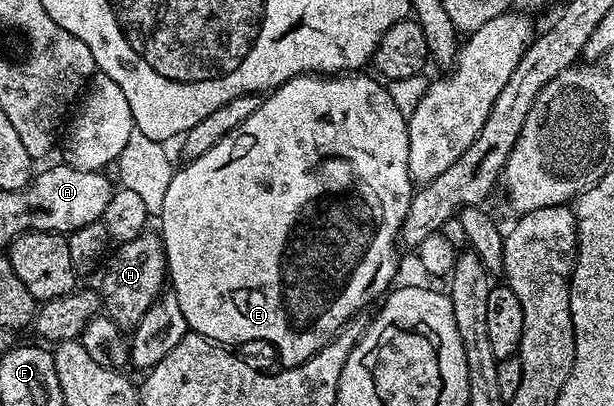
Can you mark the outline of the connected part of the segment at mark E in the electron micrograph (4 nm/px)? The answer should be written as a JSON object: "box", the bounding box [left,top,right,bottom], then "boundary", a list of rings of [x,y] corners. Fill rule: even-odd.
{"box":[158,74,414,368],"boundary":[[[309,74],[290,78],[282,87],[265,95],[254,114],[230,130],[206,154],[187,161],[183,165],[185,168],[177,167],[173,171],[158,217],[158,231],[164,241],[170,291],[178,298],[178,306],[182,306],[182,314],[186,314],[191,331],[225,346],[265,340],[276,347],[279,363],[285,368],[293,368],[318,354],[322,346],[336,337],[347,320],[360,314],[371,300],[379,301],[393,287],[396,244],[398,248],[400,228],[410,210],[414,191],[408,169],[408,121],[394,106],[387,87],[379,79],[360,75],[364,74]]]}

